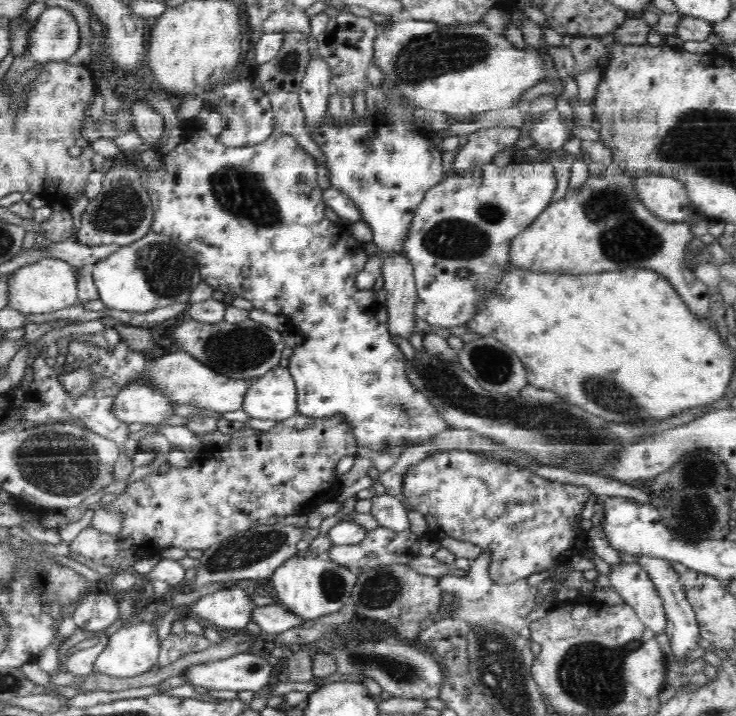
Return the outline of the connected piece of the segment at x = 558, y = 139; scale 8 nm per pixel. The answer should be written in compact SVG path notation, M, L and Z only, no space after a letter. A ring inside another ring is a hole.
M554 107L544 112L532 126L531 138L539 146L562 149L562 146L573 136L572 126Z

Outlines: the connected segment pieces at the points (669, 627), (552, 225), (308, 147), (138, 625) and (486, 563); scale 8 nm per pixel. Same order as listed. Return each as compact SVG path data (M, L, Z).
M636 553L634 558L636 558L636 564L639 564L642 571L648 575L648 579L654 585L654 589L656 589L662 605L664 605L666 614L664 631L670 639L676 659L680 661L680 664L683 664L686 652L697 644L697 637L701 633L699 632L694 608L688 601L685 587L681 581L681 575L674 568L675 562L672 559L668 559L668 557L658 557L658 555L650 555L650 553Z
M610 162L610 164L602 164L601 169L592 171L592 169L589 168L589 171L590 176L588 176L578 188L568 187L561 197L552 199L546 205L546 208L531 222L530 226L524 228L524 230L514 238L509 255L511 263L514 263L514 265L522 265L522 267L532 267L532 269L560 269L560 271L570 271L570 273L616 270L625 268L626 266L651 269L664 277L674 287L674 290L681 296L681 299L686 303L686 306L696 320L699 320L699 322L704 322L704 320L705 322L711 322L710 308L708 307L708 304L710 304L710 300L708 299L710 296L710 289L694 275L694 271L690 271L690 269L686 267L684 259L686 244L690 242L690 238L692 238L693 234L691 232L691 226L688 224L687 220L670 221L670 219L660 217L656 211L652 211L652 209L646 205L644 199L640 197L640 191L638 191L638 187L636 187L637 176L633 175L632 172L629 172L626 166L622 168L618 164Z
M286 90L266 91L268 99L275 114L276 129L282 130L285 134L290 134L298 138L300 146L313 158L320 158L318 145L310 141L307 134L305 115L297 92Z
M156 619L126 621L116 632L112 632L108 636L108 642L106 642L104 650L98 655L94 668L98 672L108 673L108 675L114 675L115 677L129 677L151 670L150 668L157 663L163 644L162 638L158 634L160 632L158 626Z
M484 549L470 562L470 572L465 577L448 576L439 579L446 593L460 600L476 601L487 596L493 581L490 575L492 549Z

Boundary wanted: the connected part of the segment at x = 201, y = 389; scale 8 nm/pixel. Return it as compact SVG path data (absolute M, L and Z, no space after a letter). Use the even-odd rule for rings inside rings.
M179 349L165 350L152 359L152 366L148 366L146 374L149 376L151 384L160 385L178 403L220 413L242 409L250 388L255 384L255 380L258 380L255 378L229 378L226 374L206 366L188 351Z

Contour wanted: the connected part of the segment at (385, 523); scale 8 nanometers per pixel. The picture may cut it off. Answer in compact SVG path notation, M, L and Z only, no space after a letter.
M373 494L370 498L370 514L379 522L379 526L392 530L406 530L409 528L407 508L402 496Z

